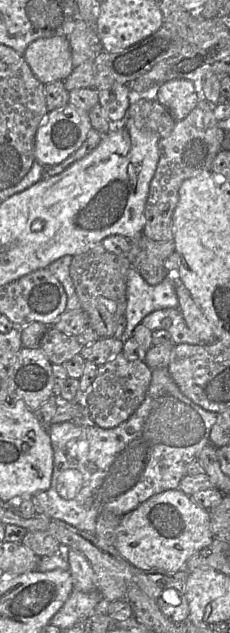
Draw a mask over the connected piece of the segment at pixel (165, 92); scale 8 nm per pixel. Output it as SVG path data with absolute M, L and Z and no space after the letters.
M173 79L160 84L157 101L165 106L176 121L184 119L198 104L193 81Z

